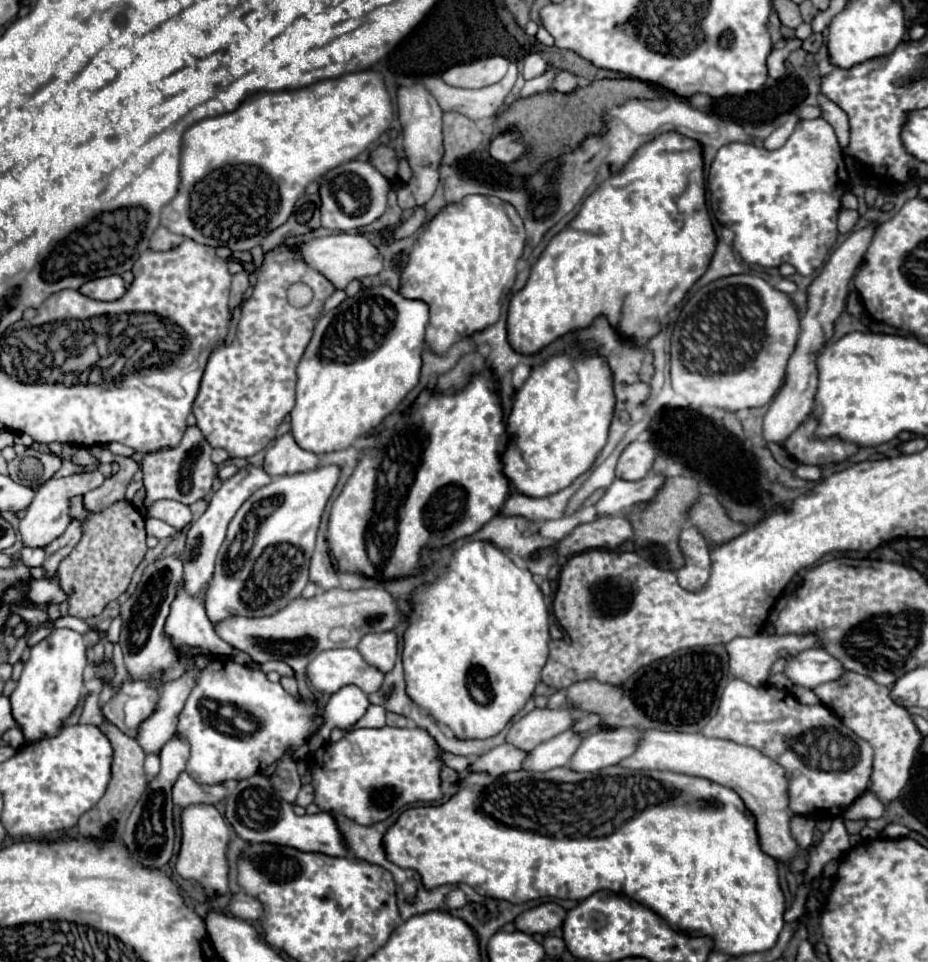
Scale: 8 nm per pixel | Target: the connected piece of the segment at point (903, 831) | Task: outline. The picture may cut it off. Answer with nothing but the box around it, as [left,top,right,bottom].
[880,824,910,839]

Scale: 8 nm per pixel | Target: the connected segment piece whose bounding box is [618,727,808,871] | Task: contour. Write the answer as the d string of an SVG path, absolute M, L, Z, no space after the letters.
M636 727L636 729L640 731L638 747L634 755L618 763L620 767L696 775L734 789L758 819L758 835L760 835L760 845L764 853L776 859L790 861L790 867L794 871L806 871L808 861L798 853L798 845L792 839L790 827L788 827L792 819L792 811L788 809L788 795L786 795L788 779L784 769L776 761L762 755L754 747L738 745L726 739L710 739L710 737L704 737L702 733L680 733L680 731L668 733L668 731L654 731L654 729L642 729L642 727Z

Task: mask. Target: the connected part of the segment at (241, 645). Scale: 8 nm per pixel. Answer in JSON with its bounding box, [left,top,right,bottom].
[214,587,400,703]

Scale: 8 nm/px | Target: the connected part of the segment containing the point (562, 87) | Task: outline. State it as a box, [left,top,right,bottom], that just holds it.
[550,71,576,93]

